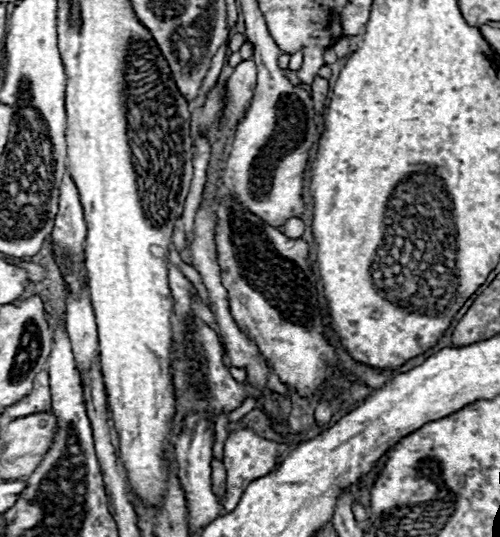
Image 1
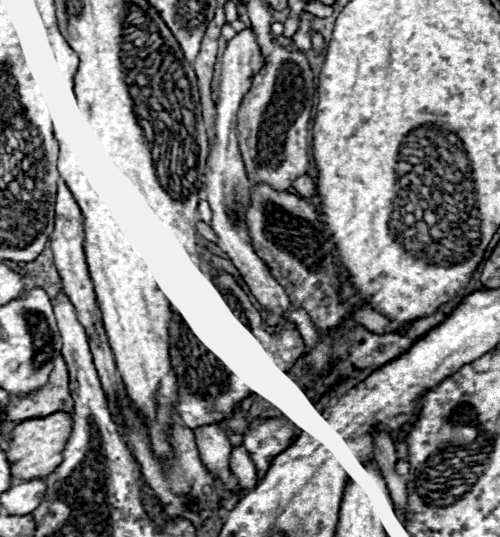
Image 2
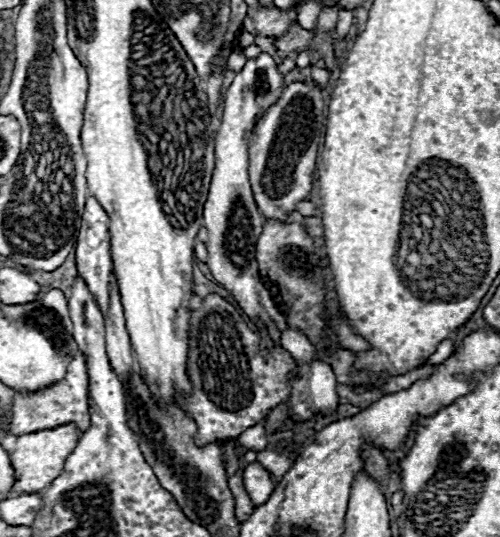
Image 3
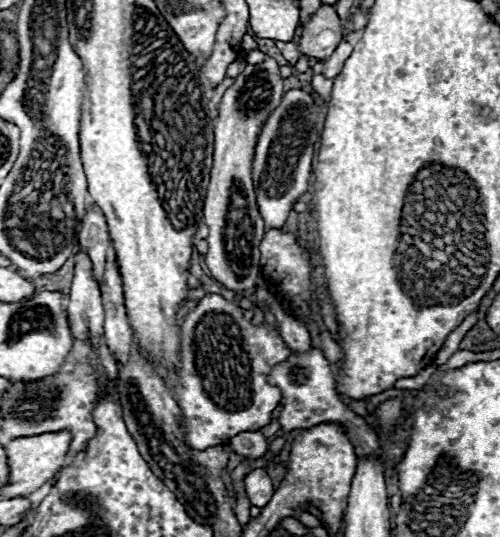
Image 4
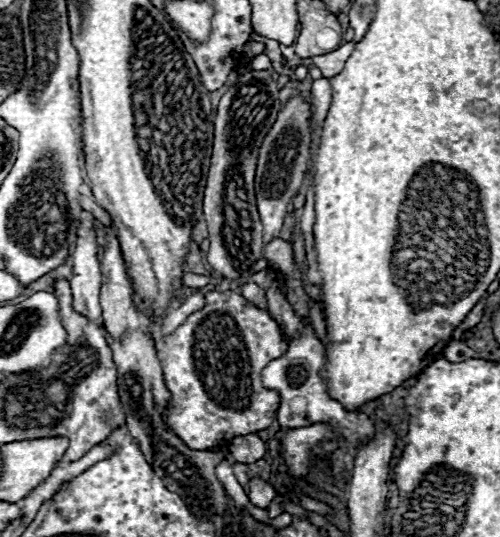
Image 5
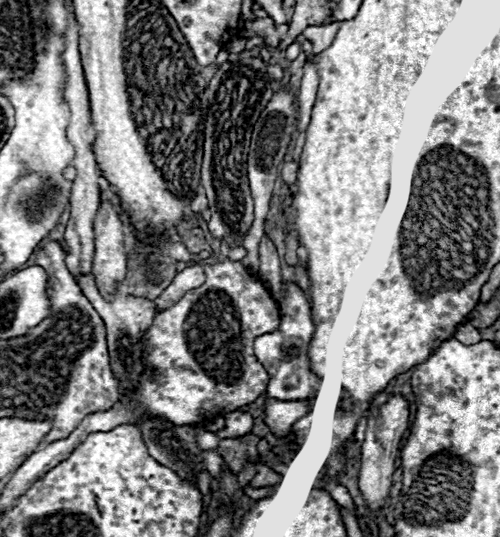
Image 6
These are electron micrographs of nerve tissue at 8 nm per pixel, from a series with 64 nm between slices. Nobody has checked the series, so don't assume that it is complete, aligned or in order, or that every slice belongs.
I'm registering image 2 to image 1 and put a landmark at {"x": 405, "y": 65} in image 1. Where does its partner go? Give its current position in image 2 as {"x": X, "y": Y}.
{"x": 403, "y": 13}

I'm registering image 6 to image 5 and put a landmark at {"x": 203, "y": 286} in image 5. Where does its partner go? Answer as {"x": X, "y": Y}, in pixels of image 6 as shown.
{"x": 201, "y": 263}

